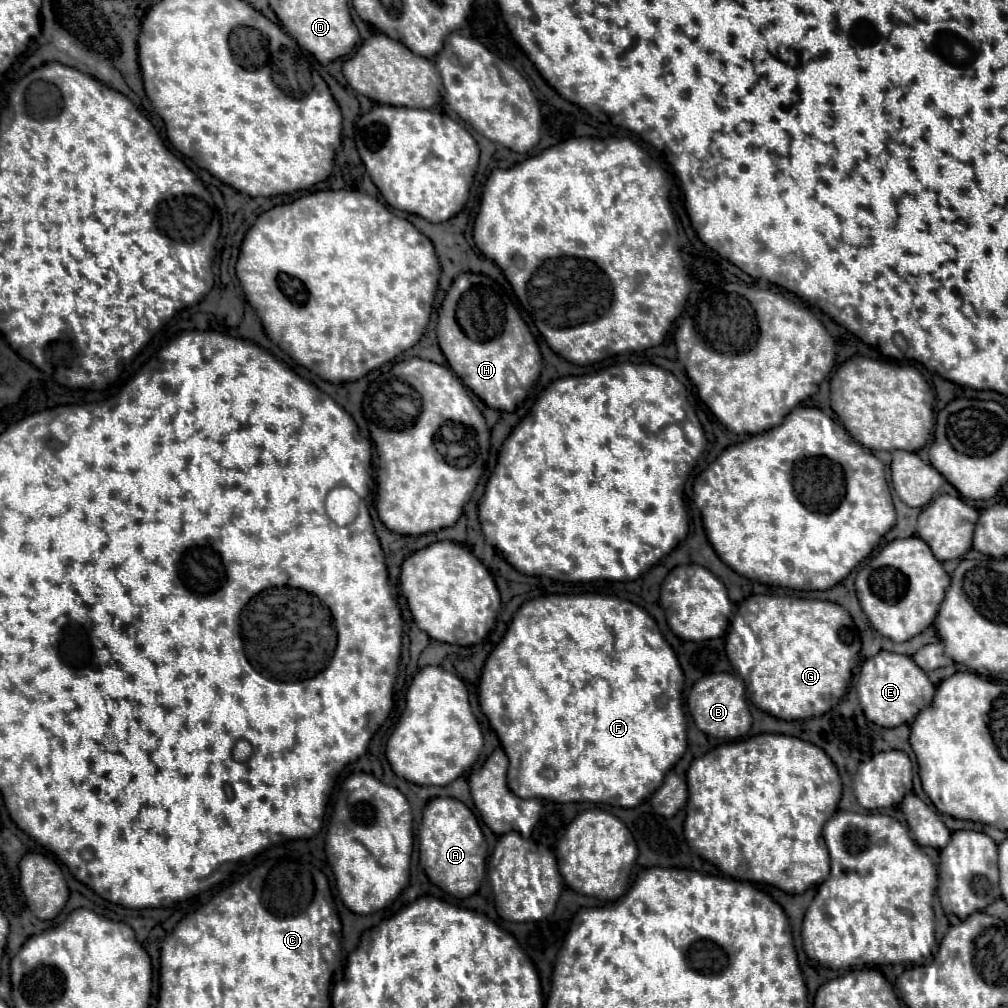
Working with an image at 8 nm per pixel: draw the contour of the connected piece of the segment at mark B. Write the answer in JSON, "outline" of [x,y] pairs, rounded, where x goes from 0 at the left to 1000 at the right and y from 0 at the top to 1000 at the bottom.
{"outline":[[[706,668],[690,676],[683,689],[683,703],[690,721],[706,731],[730,733],[740,729],[746,719],[746,711],[738,691],[738,676],[726,668]]]}

